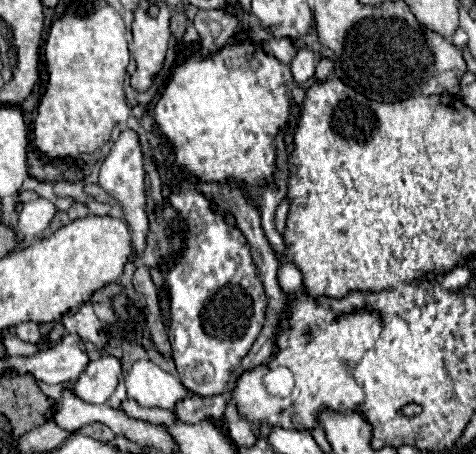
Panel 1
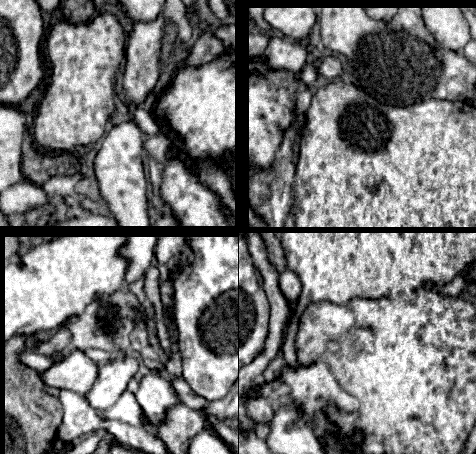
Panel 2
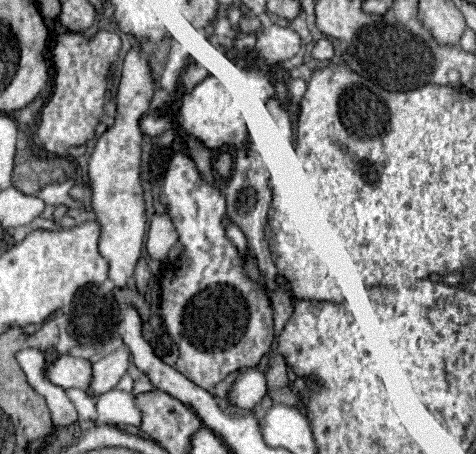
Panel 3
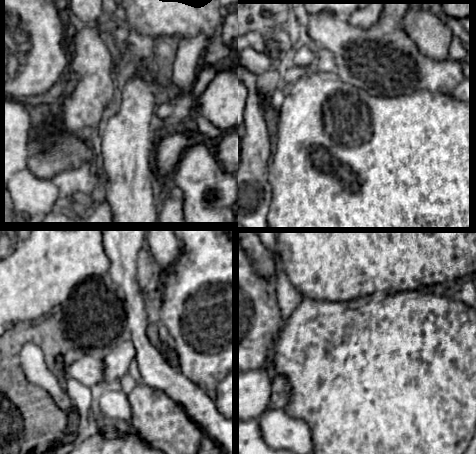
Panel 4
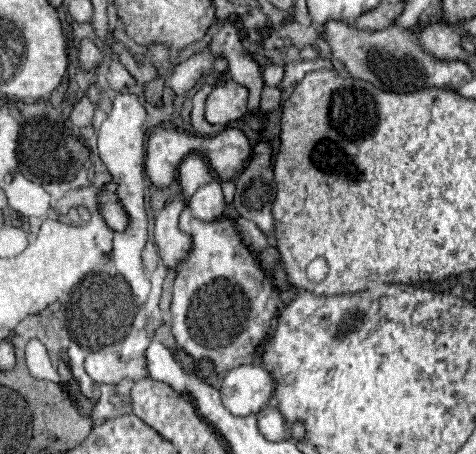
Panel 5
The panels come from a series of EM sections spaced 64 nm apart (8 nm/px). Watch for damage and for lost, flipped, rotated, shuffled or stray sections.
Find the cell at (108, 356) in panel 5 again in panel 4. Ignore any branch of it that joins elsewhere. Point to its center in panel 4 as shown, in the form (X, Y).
(89, 370)

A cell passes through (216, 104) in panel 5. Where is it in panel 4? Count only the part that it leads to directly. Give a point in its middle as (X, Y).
(231, 100)

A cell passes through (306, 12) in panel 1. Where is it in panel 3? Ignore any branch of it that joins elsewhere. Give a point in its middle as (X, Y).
(288, 7)

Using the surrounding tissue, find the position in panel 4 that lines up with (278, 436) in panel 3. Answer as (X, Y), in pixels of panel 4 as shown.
(279, 440)

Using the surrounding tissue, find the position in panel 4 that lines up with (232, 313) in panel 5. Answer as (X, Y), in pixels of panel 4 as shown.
(226, 317)

